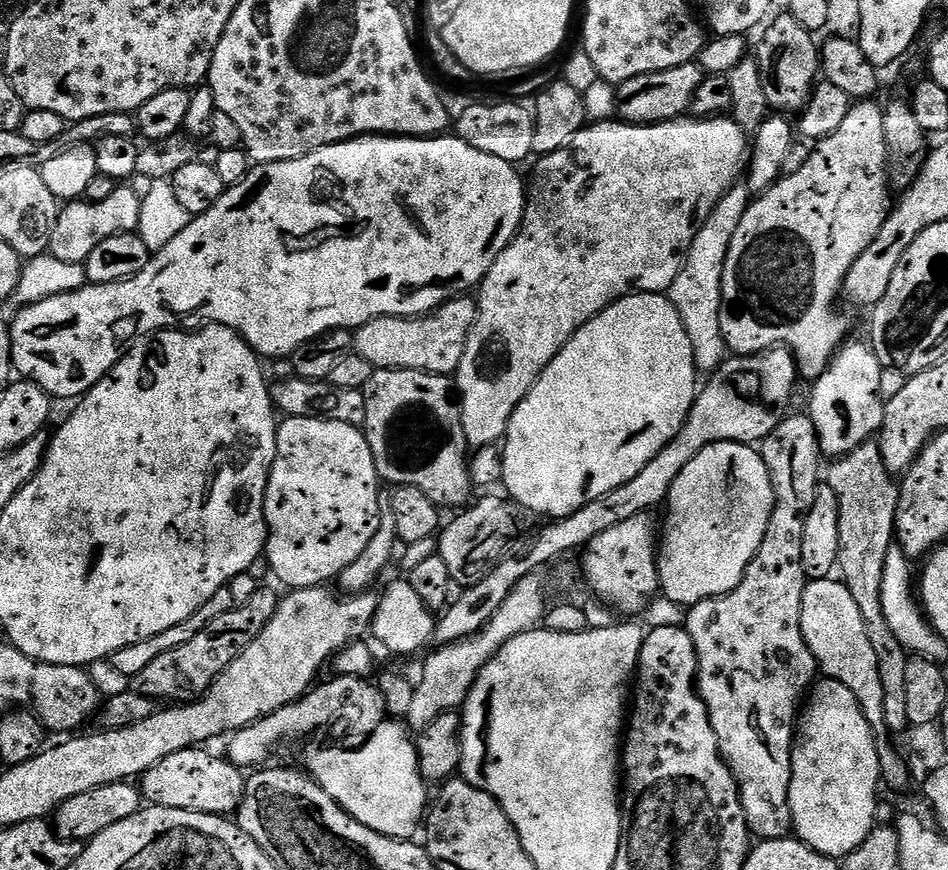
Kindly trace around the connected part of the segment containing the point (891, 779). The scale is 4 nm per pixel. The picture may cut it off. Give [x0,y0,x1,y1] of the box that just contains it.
[802,580,909,788]

